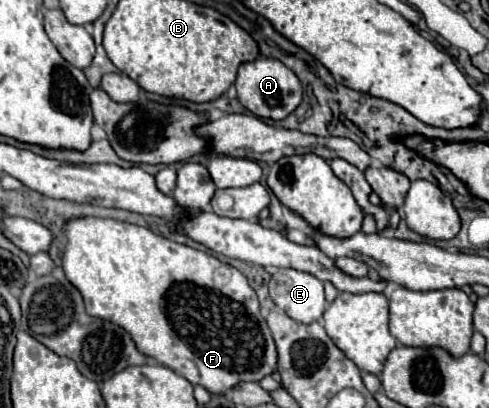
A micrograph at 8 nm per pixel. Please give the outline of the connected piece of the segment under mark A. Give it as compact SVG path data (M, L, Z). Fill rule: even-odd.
M259 56L253 62L241 64L235 86L237 86L239 102L249 112L253 112L255 116L261 116L261 118L271 118L271 120L281 120L281 118L289 116L301 102L301 94L303 94L299 78L283 62L265 58L265 56Z

